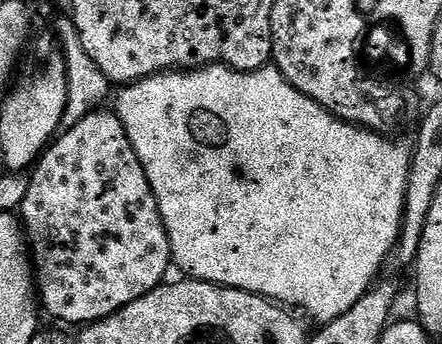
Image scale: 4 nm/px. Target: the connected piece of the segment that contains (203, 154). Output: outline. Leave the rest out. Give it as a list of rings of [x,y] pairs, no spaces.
[[[226,65],[201,66],[189,71],[163,71],[119,88],[117,93],[116,112],[120,123],[124,123],[124,131],[128,131],[128,139],[132,139],[132,147],[144,167],[144,175],[148,175],[148,183],[152,183],[152,191],[168,231],[173,264],[177,268],[179,265],[187,278],[269,297],[283,306],[303,309],[298,311],[307,318],[315,317],[318,323],[335,321],[344,315],[344,311],[352,308],[378,280],[402,230],[412,156],[409,144],[397,145],[394,142],[397,140],[389,136],[341,121],[288,84],[274,65],[246,73]]]

